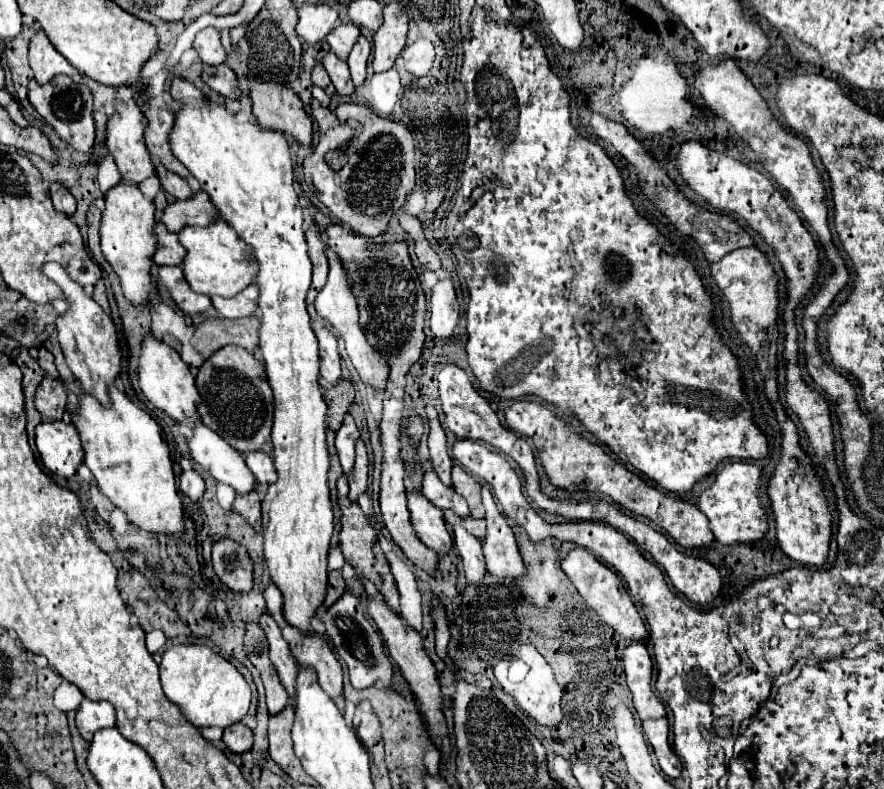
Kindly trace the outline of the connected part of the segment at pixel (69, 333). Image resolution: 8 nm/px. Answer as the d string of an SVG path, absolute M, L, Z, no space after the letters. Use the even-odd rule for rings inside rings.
M46 263L44 273L60 285L66 301L68 301L68 311L58 317L58 339L60 347L66 357L66 365L76 377L76 381L82 385L84 391L88 391L92 397L100 401L104 407L112 407L112 401L108 397L108 385L114 383L114 379L120 375L122 369L122 351L116 335L116 327L112 319L102 311L102 307L84 293L84 289L74 283L68 273L58 265L58 263Z

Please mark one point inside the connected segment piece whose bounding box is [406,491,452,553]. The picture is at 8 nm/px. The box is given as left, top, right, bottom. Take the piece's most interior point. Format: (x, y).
(428, 522)

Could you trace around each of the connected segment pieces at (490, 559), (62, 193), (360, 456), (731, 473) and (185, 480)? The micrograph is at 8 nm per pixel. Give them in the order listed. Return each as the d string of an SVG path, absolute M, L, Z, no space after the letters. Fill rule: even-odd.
M482 487L482 503L486 507L486 529L488 535L482 543L488 573L498 579L518 579L526 575L524 561L518 553L514 533L506 521L506 517L496 507L496 501L490 489Z
M52 183L50 185L50 195L52 195L54 207L58 211L64 211L66 215L72 215L76 211L76 199L72 197L72 193L62 183Z
M362 439L356 441L356 463L354 469L346 475L348 485L350 485L350 499L356 501L358 495L366 489L368 485L368 455Z
M744 461L726 463L724 469L716 473L716 481L712 483L712 487L708 487L698 497L698 507L710 519L710 529L716 535L716 541L720 541L722 545L754 543L768 533L768 515L762 505L760 487L762 469L752 463Z
M188 469L180 475L180 491L192 501L200 501L204 495L204 479L194 469Z

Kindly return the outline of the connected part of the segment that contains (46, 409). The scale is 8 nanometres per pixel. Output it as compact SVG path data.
M50 373L44 377L36 393L36 409L52 421L62 419L66 411L66 391L58 377L52 377Z

